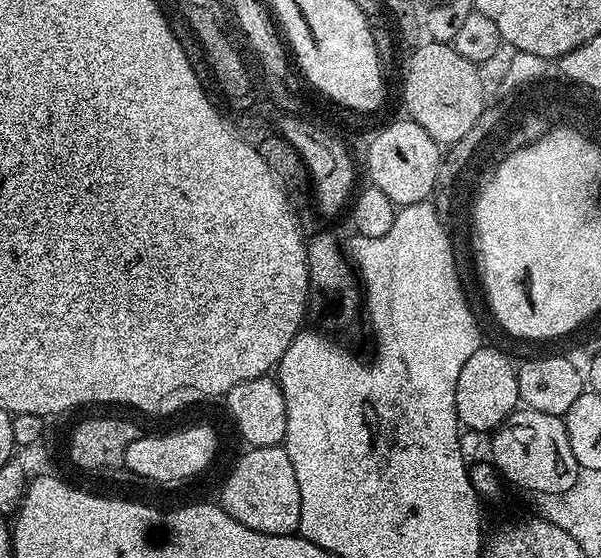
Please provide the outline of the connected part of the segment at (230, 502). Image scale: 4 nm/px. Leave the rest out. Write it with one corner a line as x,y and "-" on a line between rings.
279,446
253,447
245,452
224,479
224,510
258,533
293,534
300,525
302,493
298,493
298,477
294,477
287,451

